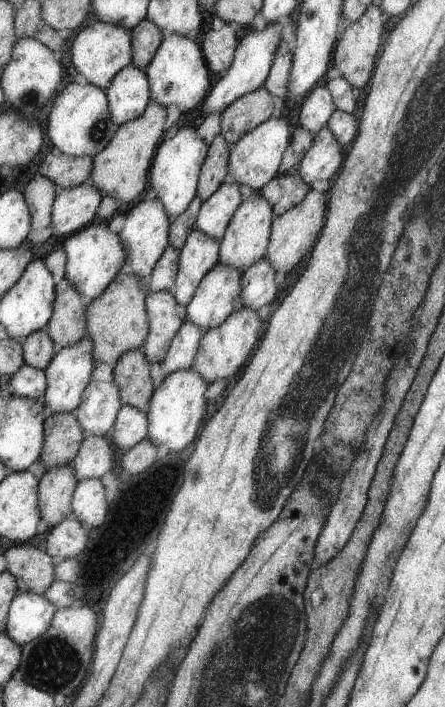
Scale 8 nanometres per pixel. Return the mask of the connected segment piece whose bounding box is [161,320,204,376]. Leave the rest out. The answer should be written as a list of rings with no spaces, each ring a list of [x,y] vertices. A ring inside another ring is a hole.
[[[185,320],[182,328],[175,334],[171,341],[171,348],[162,362],[164,375],[172,374],[177,370],[188,370],[194,366],[195,356],[199,347],[200,339],[204,332],[201,328],[193,325],[193,322]]]

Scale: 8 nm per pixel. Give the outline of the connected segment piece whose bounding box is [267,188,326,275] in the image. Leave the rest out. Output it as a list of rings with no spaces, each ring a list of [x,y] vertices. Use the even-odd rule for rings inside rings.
[[[310,189],[300,204],[287,210],[284,214],[274,217],[271,225],[270,247],[267,249],[267,258],[271,260],[277,272],[286,275],[300,260],[315,246],[318,236],[326,224],[326,198],[324,193]]]

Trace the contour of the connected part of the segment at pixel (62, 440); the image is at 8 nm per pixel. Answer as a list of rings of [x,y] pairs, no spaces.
[[[73,412],[51,414],[46,420],[43,454],[40,458],[45,464],[45,472],[57,466],[70,465],[78,456],[85,438],[86,431],[80,426],[79,419]]]

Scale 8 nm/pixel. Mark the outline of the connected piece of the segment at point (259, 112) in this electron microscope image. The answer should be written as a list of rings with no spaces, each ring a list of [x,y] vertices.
[[[262,86],[240,97],[222,113],[221,135],[231,148],[247,132],[272,116],[272,95]]]

